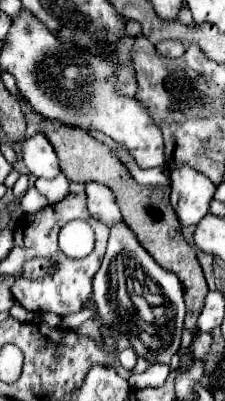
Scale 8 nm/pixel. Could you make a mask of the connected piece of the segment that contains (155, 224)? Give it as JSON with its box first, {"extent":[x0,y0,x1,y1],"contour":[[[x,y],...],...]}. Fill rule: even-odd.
{"extent":[40,121,208,335],"contour":[[[44,121],[40,125],[40,133],[46,135],[46,139],[52,143],[58,159],[60,159],[60,169],[68,177],[68,181],[98,181],[110,187],[116,195],[116,203],[122,211],[124,223],[132,229],[136,235],[138,243],[168,271],[176,273],[182,287],[184,287],[184,301],[186,301],[186,327],[192,329],[196,335],[196,319],[202,311],[204,297],[208,293],[208,285],[202,273],[202,267],[196,259],[196,249],[182,237],[180,223],[176,219],[176,213],[170,207],[170,187],[144,187],[138,185],[128,169],[112,155],[110,147],[98,139],[94,139],[88,131],[68,127],[56,121]]]}

